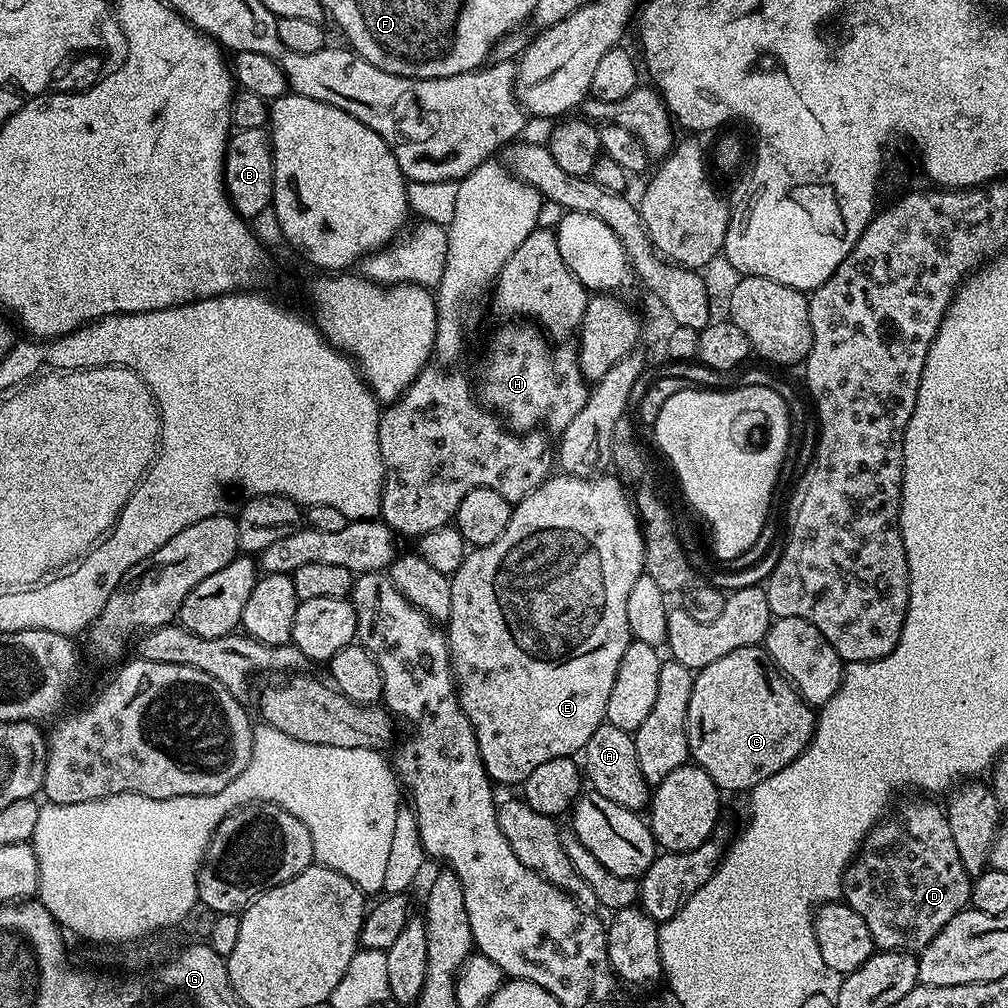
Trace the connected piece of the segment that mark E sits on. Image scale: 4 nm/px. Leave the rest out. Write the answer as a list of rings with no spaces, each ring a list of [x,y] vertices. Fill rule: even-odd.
[[[563,474],[549,475],[544,483],[514,505],[510,514],[510,522],[506,522],[506,530],[502,530],[502,534],[498,538],[494,538],[494,542],[490,542],[481,548],[473,547],[465,555],[462,566],[458,566],[458,570],[452,573],[450,577],[450,618],[446,621],[446,635],[448,637],[448,649],[452,655],[452,674],[456,677],[456,691],[460,693],[460,705],[474,730],[484,769],[493,785],[523,785],[524,780],[530,778],[530,774],[534,774],[534,770],[538,770],[538,766],[542,766],[542,762],[550,762],[550,758],[575,757],[577,754],[583,753],[586,742],[590,742],[590,734],[594,734],[594,730],[598,730],[598,726],[605,723],[606,702],[610,702],[610,690],[614,690],[614,678],[618,678],[618,665],[622,662],[622,654],[626,654],[626,646],[633,641],[630,622],[626,622],[626,598],[630,598],[630,590],[634,587],[634,582],[638,582],[638,578],[645,575],[642,521],[637,509],[635,507],[632,509],[632,504],[628,501],[628,496],[624,493],[623,487],[625,488],[625,485],[612,474],[601,474],[591,478],[586,476],[565,476]]]

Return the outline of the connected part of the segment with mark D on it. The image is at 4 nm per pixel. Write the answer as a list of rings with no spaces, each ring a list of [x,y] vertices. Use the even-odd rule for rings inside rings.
[[[916,798],[904,804],[896,813],[885,815],[880,823],[868,833],[848,869],[844,871],[843,903],[859,914],[870,929],[872,940],[882,952],[911,952],[918,954],[954,918],[954,914],[969,907],[972,895],[972,880],[950,834],[950,822],[945,809],[931,804],[931,799]]]

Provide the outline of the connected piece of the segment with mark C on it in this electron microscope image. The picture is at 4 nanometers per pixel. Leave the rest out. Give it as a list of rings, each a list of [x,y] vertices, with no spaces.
[[[763,647],[739,648],[730,654],[726,654],[726,658],[718,658],[718,662],[710,662],[710,666],[701,668],[695,673],[690,690],[690,706],[686,714],[688,754],[698,767],[706,770],[706,774],[710,774],[710,778],[716,783],[721,793],[741,792],[741,794],[744,794],[754,786],[758,786],[758,782],[762,782],[762,778],[770,778],[770,774],[778,774],[778,770],[782,770],[790,762],[794,762],[794,758],[798,758],[798,754],[802,754],[804,747],[811,742],[812,731],[815,728],[816,716],[814,715],[813,705],[807,704],[799,692],[780,675],[780,669],[773,664]]]

